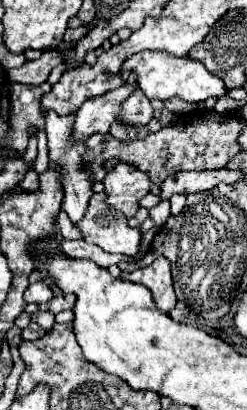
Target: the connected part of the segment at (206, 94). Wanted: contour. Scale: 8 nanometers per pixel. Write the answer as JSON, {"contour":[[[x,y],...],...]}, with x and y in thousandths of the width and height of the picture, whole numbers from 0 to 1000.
{"contour":[[[559,127],[551,137],[534,137],[526,146],[510,146],[502,171],[551,176],[559,185],[559,210],[567,220],[607,239],[607,244],[688,244],[704,234],[753,244],[753,249],[826,249],[858,234],[907,234],[915,229],[915,210],[907,200],[850,180],[826,156],[785,151],[769,141],[713,141],[696,132],[672,127]]]}

